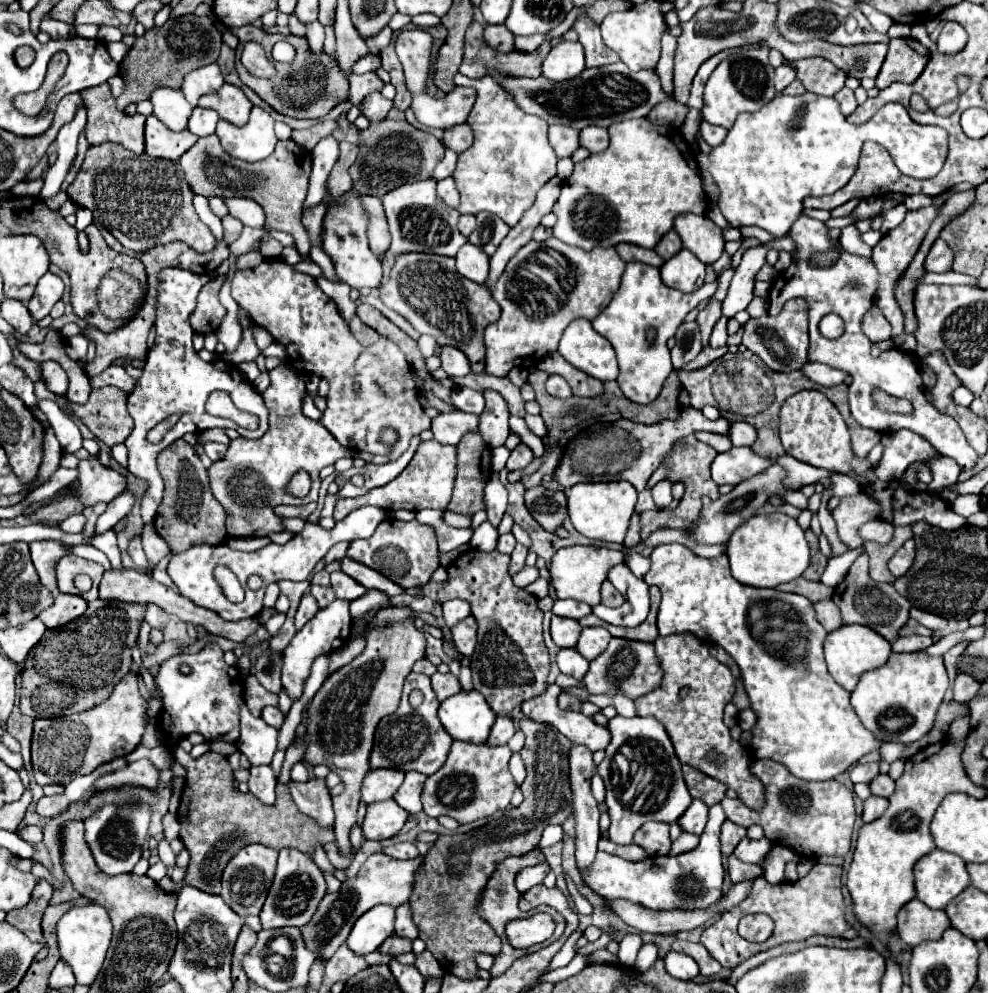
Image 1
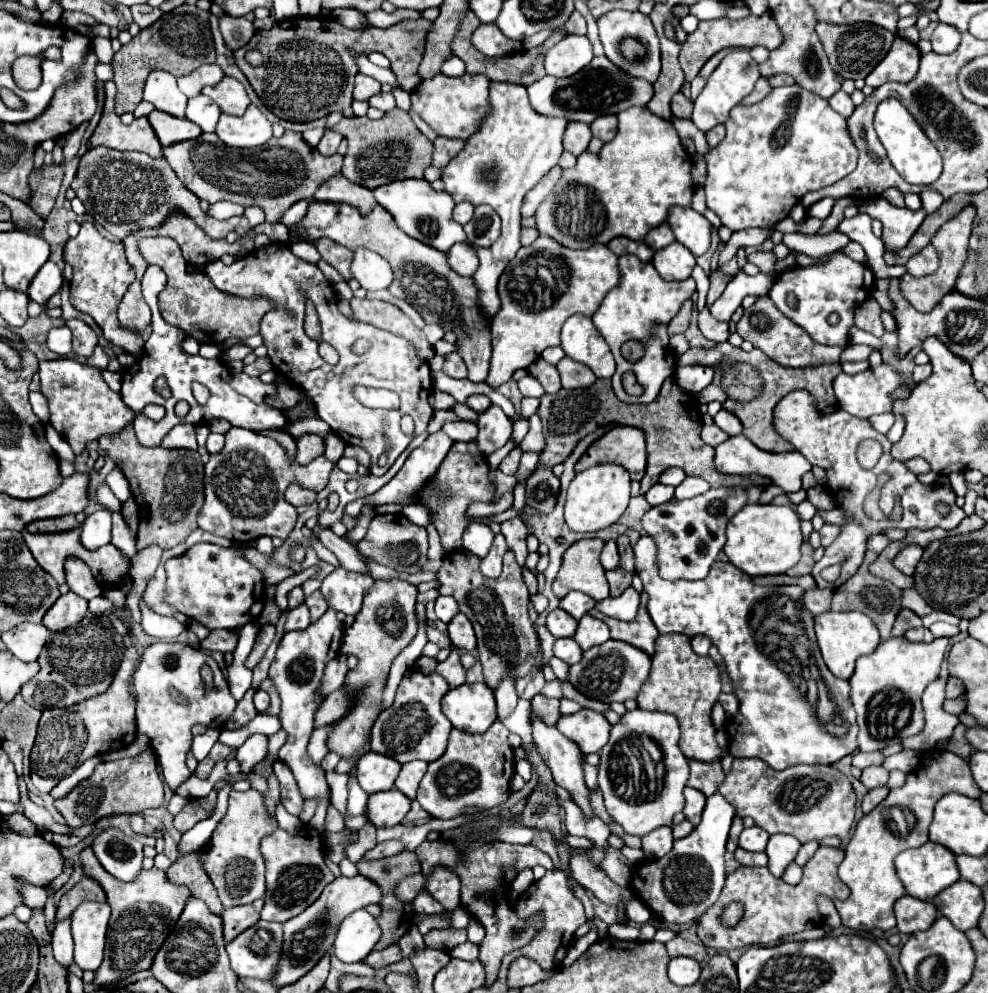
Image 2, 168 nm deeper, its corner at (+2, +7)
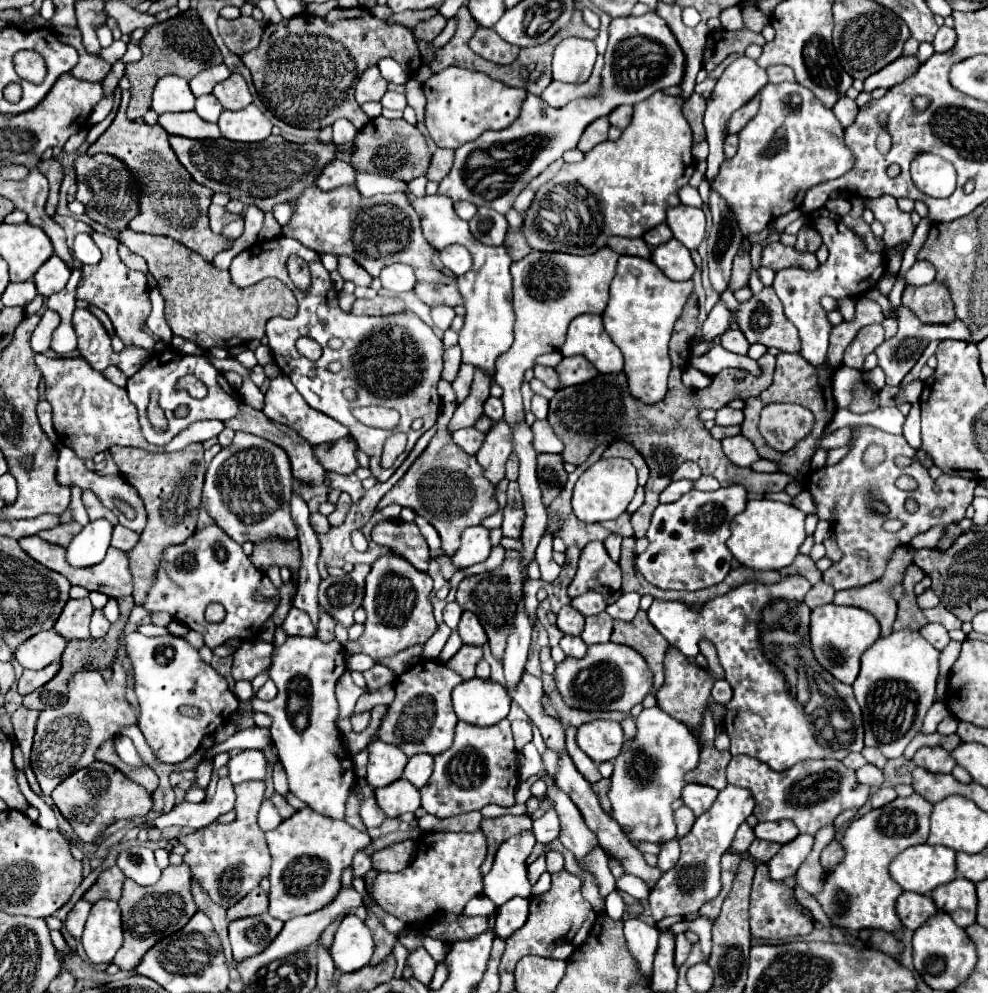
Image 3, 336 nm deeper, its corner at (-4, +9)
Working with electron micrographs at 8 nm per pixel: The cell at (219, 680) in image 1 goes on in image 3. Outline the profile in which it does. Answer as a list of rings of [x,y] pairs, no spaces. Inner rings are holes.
[[[132,631],[130,635],[124,635],[122,643],[134,667],[134,691],[140,703],[140,731],[164,763],[180,763],[188,759],[200,747],[204,735],[212,735],[220,725],[228,723],[230,715],[240,705],[238,697],[228,689],[228,681],[212,665],[204,663],[200,653],[182,637],[146,637],[140,631]],[[160,647],[170,647],[174,651],[170,661],[158,661],[156,653]],[[184,705],[198,707],[202,717],[186,717],[182,713]]]

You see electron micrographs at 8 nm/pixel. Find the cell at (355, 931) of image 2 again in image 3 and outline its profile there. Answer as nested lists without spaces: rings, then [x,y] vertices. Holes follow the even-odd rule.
[[[348,913],[334,937],[330,955],[336,963],[336,969],[350,973],[370,963],[374,953],[374,937],[370,927],[354,913]]]

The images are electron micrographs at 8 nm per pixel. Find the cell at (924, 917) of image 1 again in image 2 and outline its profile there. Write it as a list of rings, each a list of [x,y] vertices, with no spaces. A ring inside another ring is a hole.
[[[904,895],[896,901],[894,913],[898,919],[898,929],[906,935],[912,935],[916,931],[926,931],[936,921],[938,911],[930,901],[914,899],[910,895]]]

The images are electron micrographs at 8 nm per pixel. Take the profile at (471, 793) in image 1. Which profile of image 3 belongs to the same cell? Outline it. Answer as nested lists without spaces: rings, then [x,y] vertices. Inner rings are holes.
[[[502,719],[490,727],[458,721],[454,745],[434,757],[434,773],[420,789],[422,807],[426,813],[436,817],[454,817],[466,811],[482,809],[488,803],[512,807],[516,805],[514,789],[518,783],[518,751],[510,731],[510,721]]]

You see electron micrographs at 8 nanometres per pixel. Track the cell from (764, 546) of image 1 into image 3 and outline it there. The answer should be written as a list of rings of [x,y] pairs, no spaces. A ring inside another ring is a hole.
[[[770,499],[748,501],[746,509],[732,519],[732,523],[730,523],[732,535],[726,545],[732,551],[732,555],[750,569],[780,571],[782,567],[792,565],[792,561],[798,555],[800,545],[806,539],[804,519],[806,519],[806,515],[800,509],[796,509],[794,505],[786,505],[786,503],[770,501]]]

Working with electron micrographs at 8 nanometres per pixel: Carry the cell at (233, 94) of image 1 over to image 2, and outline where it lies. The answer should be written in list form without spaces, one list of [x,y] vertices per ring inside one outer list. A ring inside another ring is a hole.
[[[224,77],[218,85],[204,87],[202,93],[208,95],[220,107],[220,111],[228,115],[242,115],[250,105],[244,85],[234,77]]]

